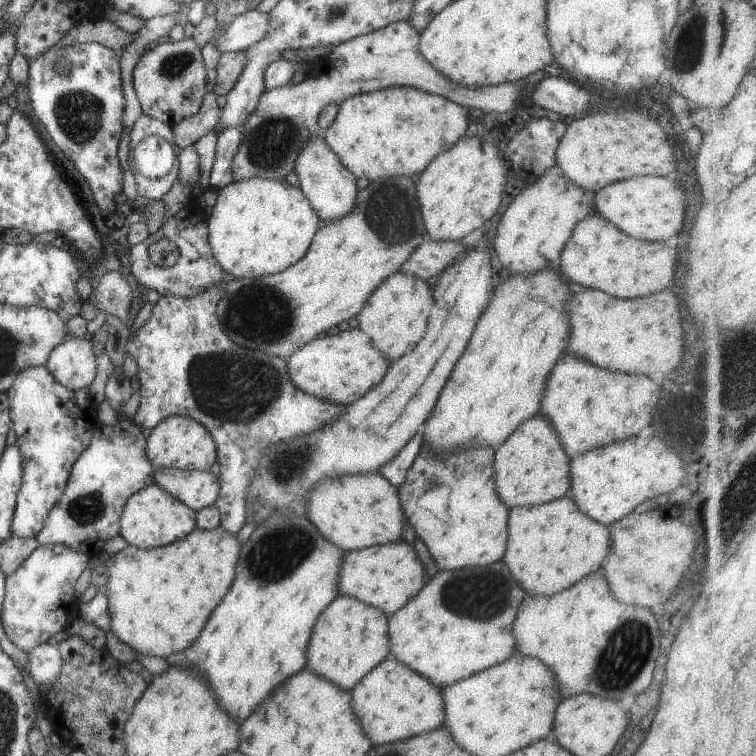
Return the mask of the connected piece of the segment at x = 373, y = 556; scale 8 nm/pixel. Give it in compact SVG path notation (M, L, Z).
M403 540L347 551L339 567L338 594L370 604L389 617L412 599L429 580L423 565L415 549Z

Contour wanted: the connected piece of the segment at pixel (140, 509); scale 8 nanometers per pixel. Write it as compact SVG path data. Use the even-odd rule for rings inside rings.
M154 482L134 492L123 505L118 534L134 547L150 549L185 538L196 527L196 511L173 498Z

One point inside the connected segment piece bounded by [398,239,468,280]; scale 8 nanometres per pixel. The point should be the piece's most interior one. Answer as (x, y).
(429, 258)

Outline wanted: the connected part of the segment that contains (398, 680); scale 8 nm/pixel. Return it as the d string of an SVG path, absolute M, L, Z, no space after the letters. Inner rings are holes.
M385 658L379 666L375 666L367 676L363 676L350 692L351 708L355 716L359 718L359 724L363 726L365 734L371 738L373 744L383 742L395 742L403 740L427 730L433 730L435 726L441 726L443 722L443 700L441 688L433 686L423 675L417 674L408 666L405 666L395 658Z

